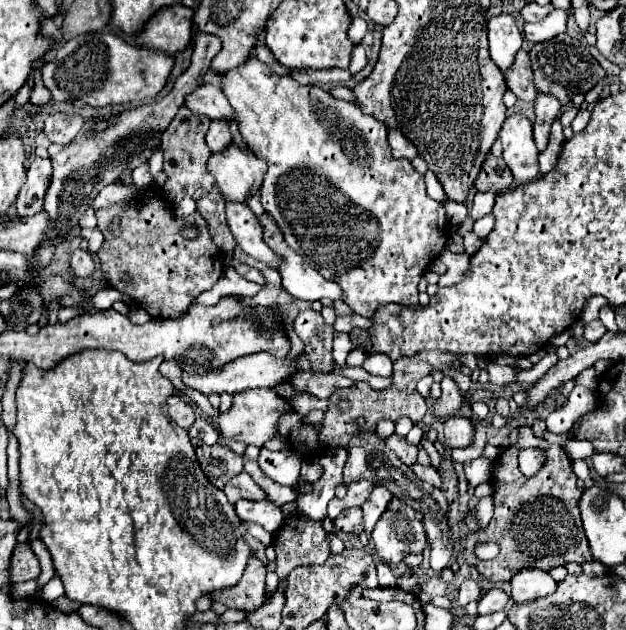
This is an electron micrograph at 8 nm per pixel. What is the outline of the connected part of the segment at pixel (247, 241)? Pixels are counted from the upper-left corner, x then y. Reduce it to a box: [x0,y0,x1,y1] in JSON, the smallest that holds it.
[227,202,283,270]

